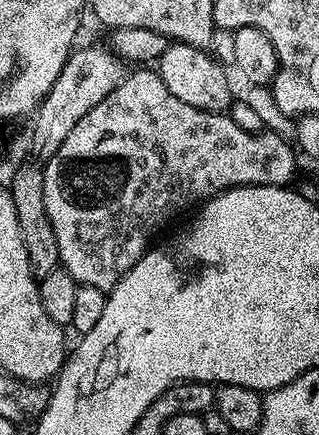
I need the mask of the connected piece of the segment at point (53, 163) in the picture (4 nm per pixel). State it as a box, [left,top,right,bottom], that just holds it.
[43,67,298,291]

